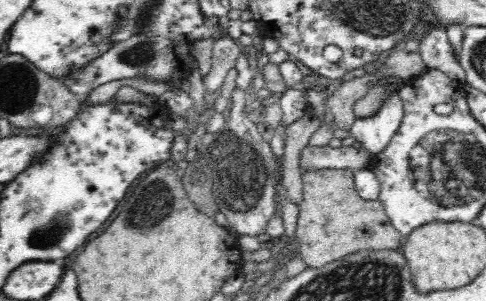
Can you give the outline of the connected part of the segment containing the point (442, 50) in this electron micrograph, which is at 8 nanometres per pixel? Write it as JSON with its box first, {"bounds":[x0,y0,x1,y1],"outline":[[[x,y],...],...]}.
{"bounds":[417,25,466,86],"outline":[[[430,25],[420,42],[417,51],[428,69],[440,70],[455,82],[463,86],[466,84],[466,72],[459,62],[459,56],[454,54],[454,48],[444,28]]]}

